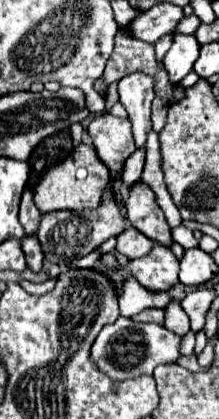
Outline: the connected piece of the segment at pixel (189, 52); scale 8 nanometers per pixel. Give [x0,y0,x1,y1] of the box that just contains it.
[163,34,201,86]

